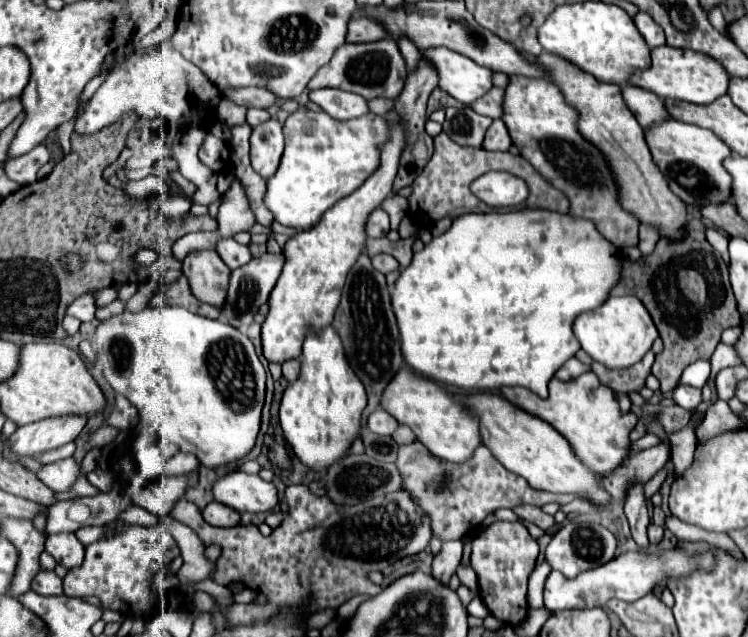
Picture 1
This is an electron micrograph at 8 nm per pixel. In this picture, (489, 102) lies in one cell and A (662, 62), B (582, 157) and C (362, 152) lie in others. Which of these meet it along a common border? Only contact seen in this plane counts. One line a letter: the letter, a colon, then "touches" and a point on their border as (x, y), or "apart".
A: apart
B: touches (501, 103)
C: apart

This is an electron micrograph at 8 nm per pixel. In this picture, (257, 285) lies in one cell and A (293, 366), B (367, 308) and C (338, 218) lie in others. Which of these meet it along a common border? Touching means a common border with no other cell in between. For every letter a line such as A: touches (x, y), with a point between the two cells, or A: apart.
A: apart
B: apart
C: touches (278, 276)

